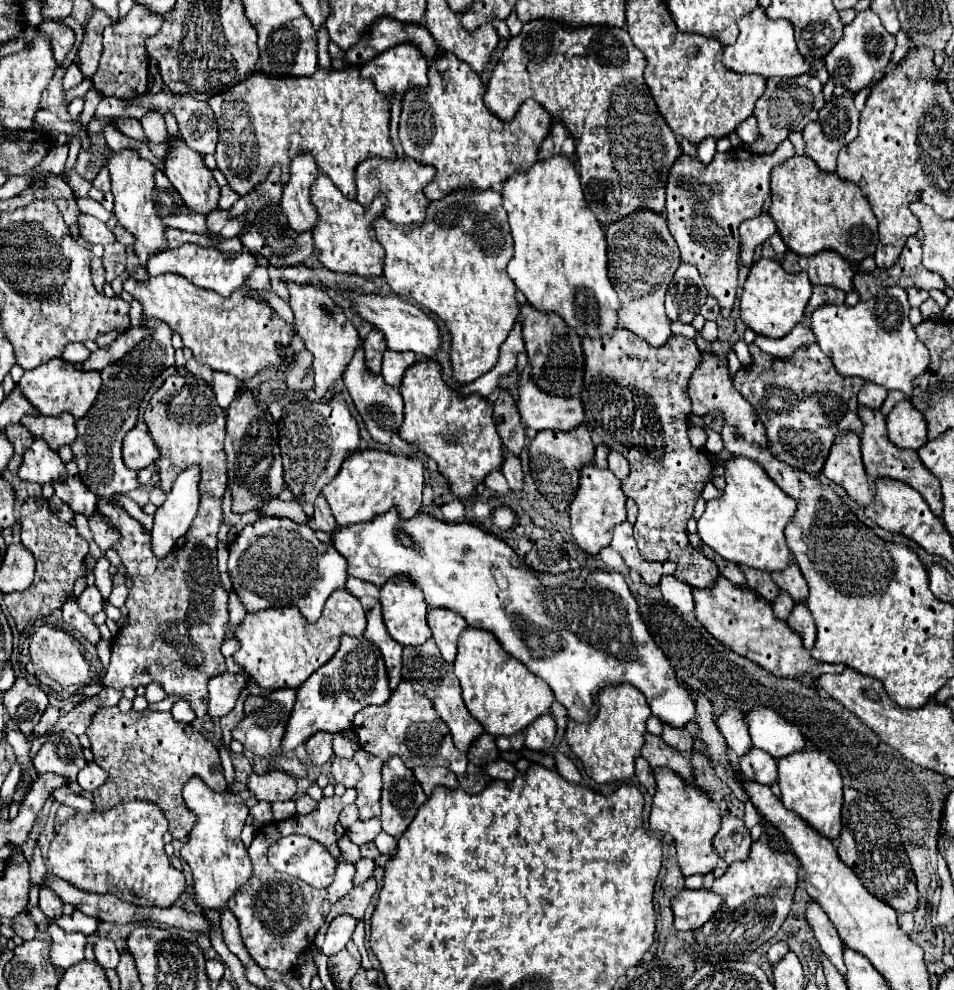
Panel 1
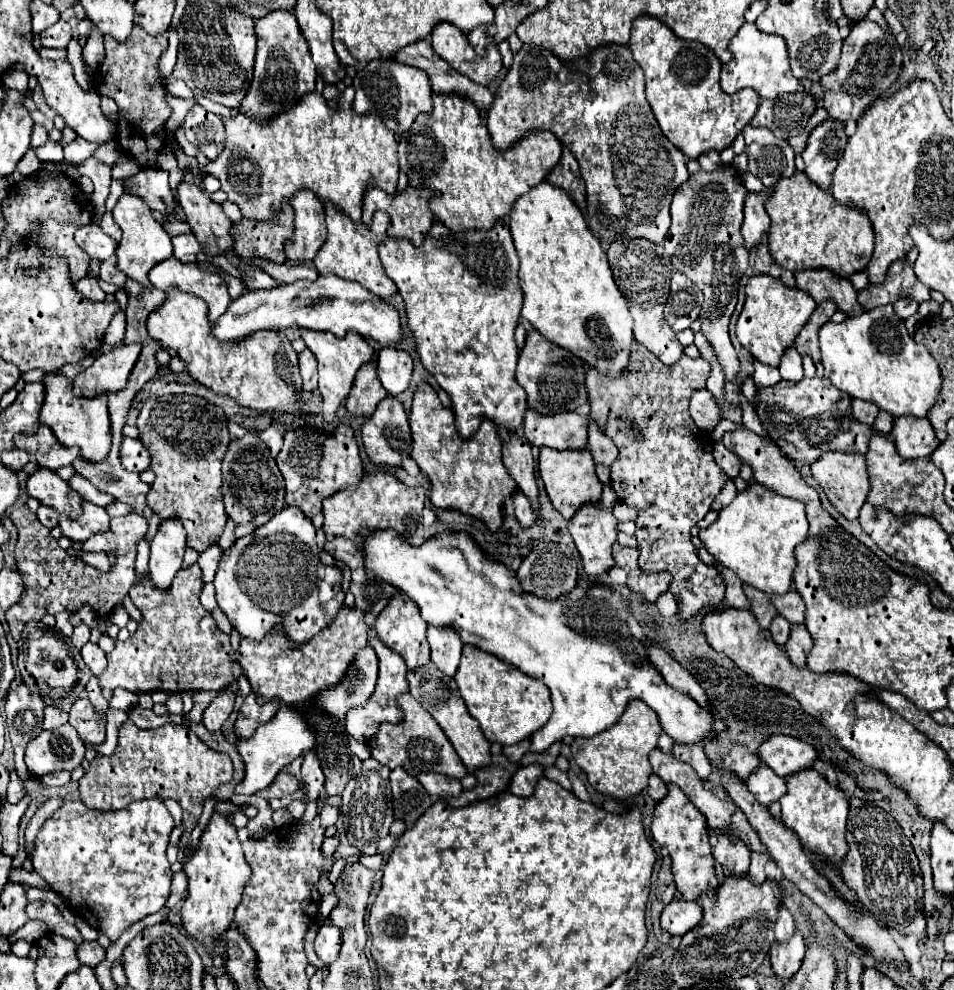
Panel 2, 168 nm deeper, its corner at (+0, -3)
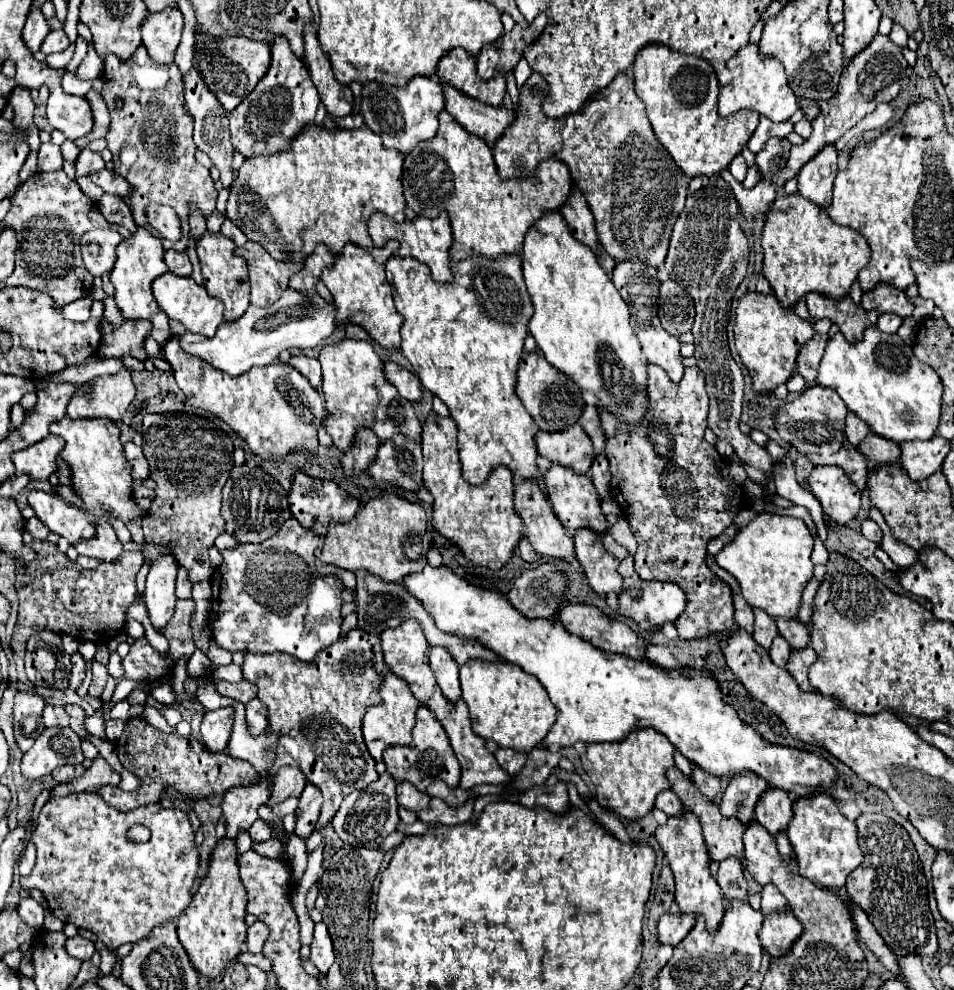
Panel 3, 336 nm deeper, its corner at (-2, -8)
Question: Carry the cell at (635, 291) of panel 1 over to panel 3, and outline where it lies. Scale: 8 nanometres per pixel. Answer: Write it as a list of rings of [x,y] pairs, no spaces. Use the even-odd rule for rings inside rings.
[[[618,262],[612,270],[612,282],[616,286],[616,290],[620,292],[620,296],[624,298],[624,302],[628,304],[630,312],[632,312],[632,326],[634,332],[642,344],[642,352],[646,356],[646,360],[650,364],[658,364],[660,368],[666,370],[666,374],[670,376],[672,382],[678,382],[682,378],[684,372],[684,364],[682,364],[682,356],[680,356],[680,342],[678,338],[670,336],[658,318],[658,292],[660,292],[660,280],[658,280],[658,268],[654,266],[646,266],[644,262]]]

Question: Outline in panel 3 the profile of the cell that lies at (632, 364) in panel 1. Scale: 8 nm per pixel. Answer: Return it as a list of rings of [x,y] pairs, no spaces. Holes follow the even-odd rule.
[[[648,364],[648,414],[640,424],[622,422],[608,408],[598,406],[602,428],[606,432],[606,458],[610,462],[610,496],[620,504],[632,534],[638,542],[638,552],[634,556],[636,572],[642,580],[666,580],[676,582],[686,594],[684,614],[676,620],[680,638],[702,638],[712,632],[730,630],[734,624],[734,606],[730,588],[720,582],[720,578],[706,566],[706,544],[720,536],[726,526],[732,524],[734,516],[742,508],[742,498],[734,494],[734,482],[728,474],[728,460],[722,458],[716,448],[704,440],[706,416],[708,416],[708,394],[704,372],[694,366],[686,368],[682,380],[676,384],[662,372],[660,366]]]

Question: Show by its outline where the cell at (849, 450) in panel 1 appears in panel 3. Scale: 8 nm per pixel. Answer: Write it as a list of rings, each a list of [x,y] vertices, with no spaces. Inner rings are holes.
[[[816,466],[808,478],[810,490],[820,500],[824,512],[836,524],[848,524],[860,510],[862,490],[846,478],[846,472],[838,466]]]

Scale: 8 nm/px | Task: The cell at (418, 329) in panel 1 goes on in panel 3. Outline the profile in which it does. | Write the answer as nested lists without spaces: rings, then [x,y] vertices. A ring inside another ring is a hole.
[[[286,288],[282,296],[268,306],[250,306],[242,318],[234,322],[222,322],[214,338],[204,338],[192,332],[182,332],[182,348],[194,356],[214,364],[214,368],[228,372],[230,376],[240,376],[252,366],[266,366],[278,360],[282,350],[290,348],[314,348],[342,322],[336,318],[336,304],[326,302],[318,292],[302,294],[294,288]]]

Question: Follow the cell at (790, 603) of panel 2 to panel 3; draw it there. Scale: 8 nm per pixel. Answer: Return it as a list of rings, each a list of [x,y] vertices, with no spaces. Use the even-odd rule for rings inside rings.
[[[778,618],[776,620],[780,634],[790,642],[792,648],[806,648],[810,642],[808,624],[800,622],[798,618]]]

